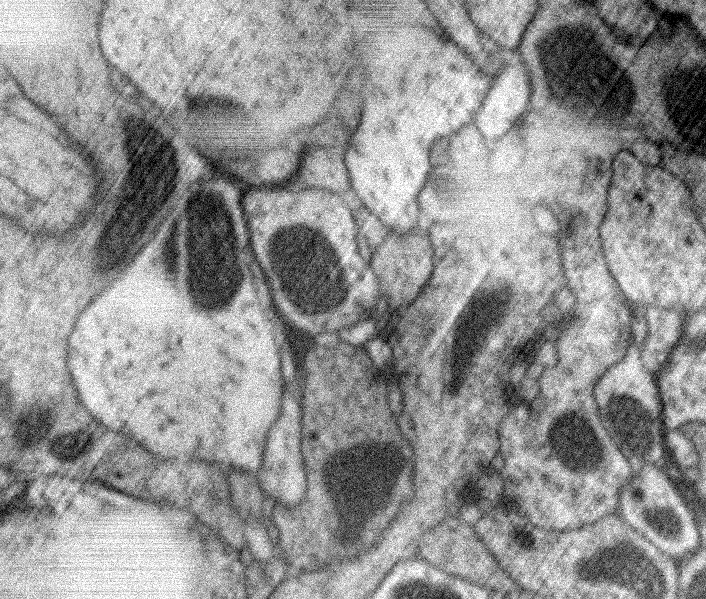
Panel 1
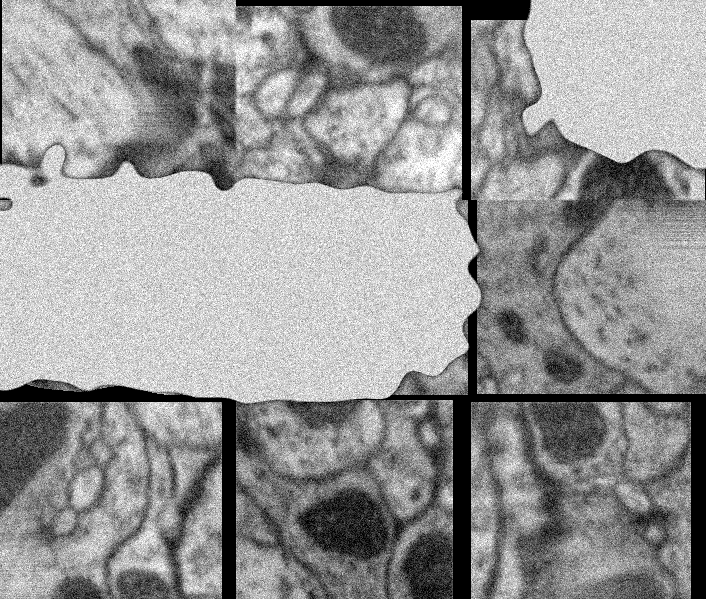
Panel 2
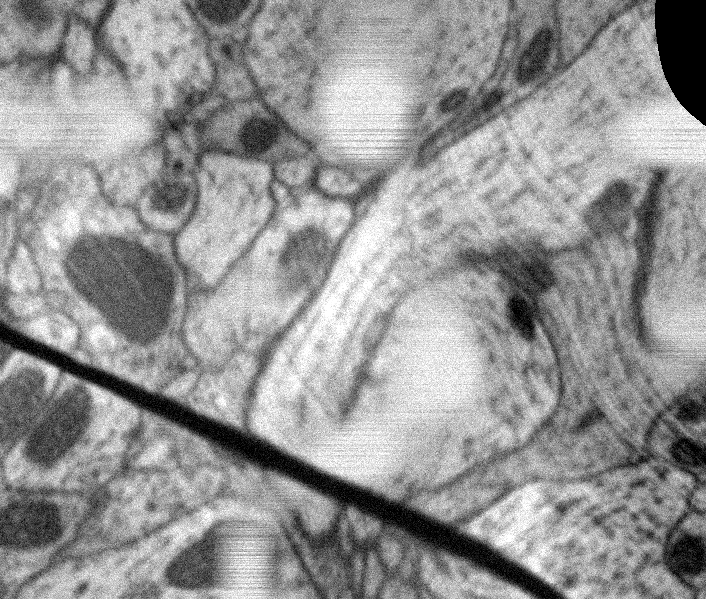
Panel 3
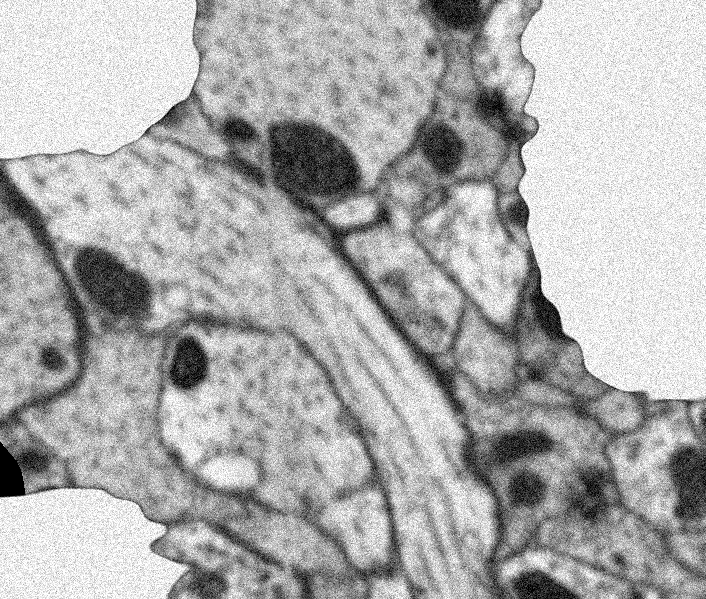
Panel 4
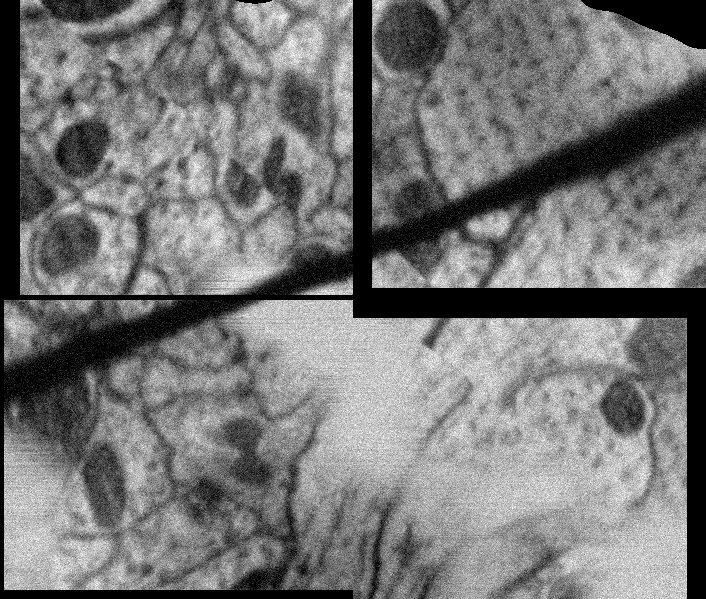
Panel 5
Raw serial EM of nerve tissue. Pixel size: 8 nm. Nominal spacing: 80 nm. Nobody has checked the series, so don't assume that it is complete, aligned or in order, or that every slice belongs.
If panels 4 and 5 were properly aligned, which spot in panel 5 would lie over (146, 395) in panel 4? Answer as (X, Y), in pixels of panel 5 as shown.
(663, 430)

